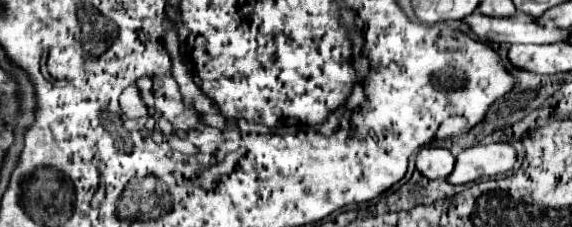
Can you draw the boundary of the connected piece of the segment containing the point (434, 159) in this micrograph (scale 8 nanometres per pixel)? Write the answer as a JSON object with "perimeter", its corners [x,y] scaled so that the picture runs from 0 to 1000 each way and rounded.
{"perimeter":[[[738,652],[727,678],[727,749],[752,793],[776,793],[794,749],[794,714],[794,687],[780,652]]]}

